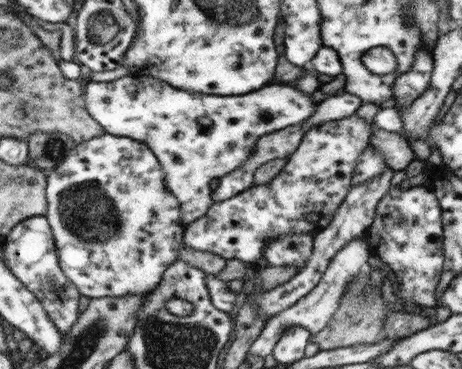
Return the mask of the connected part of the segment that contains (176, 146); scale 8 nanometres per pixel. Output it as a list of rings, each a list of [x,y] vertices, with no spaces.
[[[129,74],[111,82],[96,82],[89,80],[86,86],[86,105],[91,116],[99,121],[99,124],[103,125],[106,134],[131,137],[133,140],[145,143],[152,152],[159,152],[159,161],[163,160],[163,168],[167,168],[167,188],[175,197],[179,196],[179,200],[183,200],[182,223],[184,227],[188,227],[193,224],[193,221],[199,220],[201,216],[207,214],[207,209],[213,205],[213,192],[209,183],[213,179],[221,179],[223,176],[229,174],[229,172],[237,170],[239,166],[243,166],[243,164],[249,160],[249,156],[251,156],[251,152],[253,152],[252,148],[255,146],[255,142],[259,140],[260,136],[265,136],[270,132],[275,132],[282,128],[293,126],[294,124],[303,124],[303,121],[306,121],[316,109],[315,103],[311,102],[311,98],[305,96],[305,94],[301,94],[294,85],[293,88],[291,88],[291,84],[285,84],[285,86],[281,86],[281,84],[267,84],[259,90],[248,92],[241,96],[217,96],[185,91],[181,88],[173,88],[164,80],[136,74]]]

